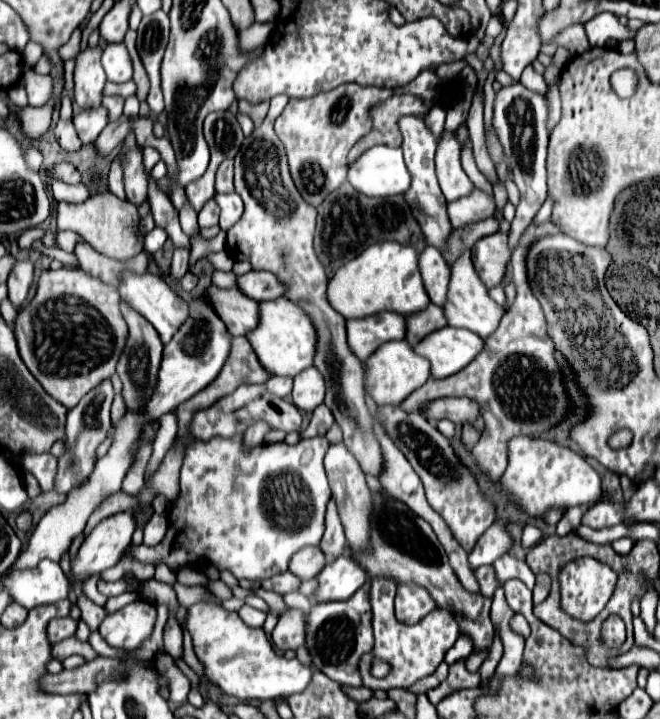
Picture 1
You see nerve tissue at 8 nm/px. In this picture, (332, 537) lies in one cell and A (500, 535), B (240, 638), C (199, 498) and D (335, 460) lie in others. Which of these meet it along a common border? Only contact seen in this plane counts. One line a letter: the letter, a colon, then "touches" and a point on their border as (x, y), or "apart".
A: apart
B: apart
C: touches (324, 522)
D: touches (340, 523)

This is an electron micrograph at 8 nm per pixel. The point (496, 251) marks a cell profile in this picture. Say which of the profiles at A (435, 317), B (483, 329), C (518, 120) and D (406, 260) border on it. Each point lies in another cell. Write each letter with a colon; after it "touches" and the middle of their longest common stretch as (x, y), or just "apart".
A: apart
B: touches (476, 271)
C: touches (508, 245)
D: apart

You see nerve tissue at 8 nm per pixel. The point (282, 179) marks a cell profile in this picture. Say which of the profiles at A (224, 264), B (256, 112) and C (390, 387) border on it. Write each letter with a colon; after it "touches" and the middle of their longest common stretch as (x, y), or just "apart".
A: touches (229, 255)
B: touches (264, 117)
C: touches (364, 378)

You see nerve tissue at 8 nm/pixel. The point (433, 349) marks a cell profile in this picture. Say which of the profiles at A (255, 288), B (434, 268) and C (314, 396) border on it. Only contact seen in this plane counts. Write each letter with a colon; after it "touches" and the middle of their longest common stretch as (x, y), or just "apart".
A: apart
B: apart
C: apart

